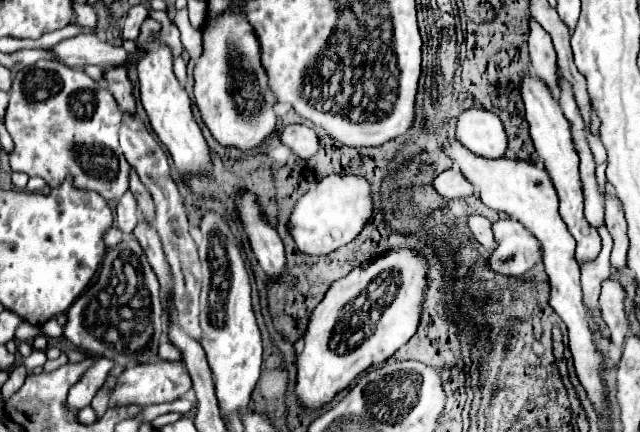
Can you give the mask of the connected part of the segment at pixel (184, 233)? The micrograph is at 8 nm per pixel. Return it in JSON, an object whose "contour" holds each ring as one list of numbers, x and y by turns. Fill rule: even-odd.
{"contour":[[128,116,122,118,122,126,120,126,120,146,124,152,124,158,132,164,132,168,136,170,136,174,140,176,142,184,148,188,148,192,152,194,154,206,156,206,156,220,154,220,154,228,160,236,160,242,164,246,164,254,166,260,172,268,172,276,174,276,174,308,176,308,176,318,180,322,180,326,184,328,184,332,202,342,202,330,200,330,200,322,198,322,198,298,200,298,200,282,202,282,202,272,200,272,200,260,198,260,198,250,196,244,188,232,188,218,186,218,186,210,184,210,184,200,178,192,178,186,174,184,172,176,170,176,170,166,168,166,168,158,164,154,164,150,160,148,160,144,154,140,154,136,146,130,144,122,138,116]]}

